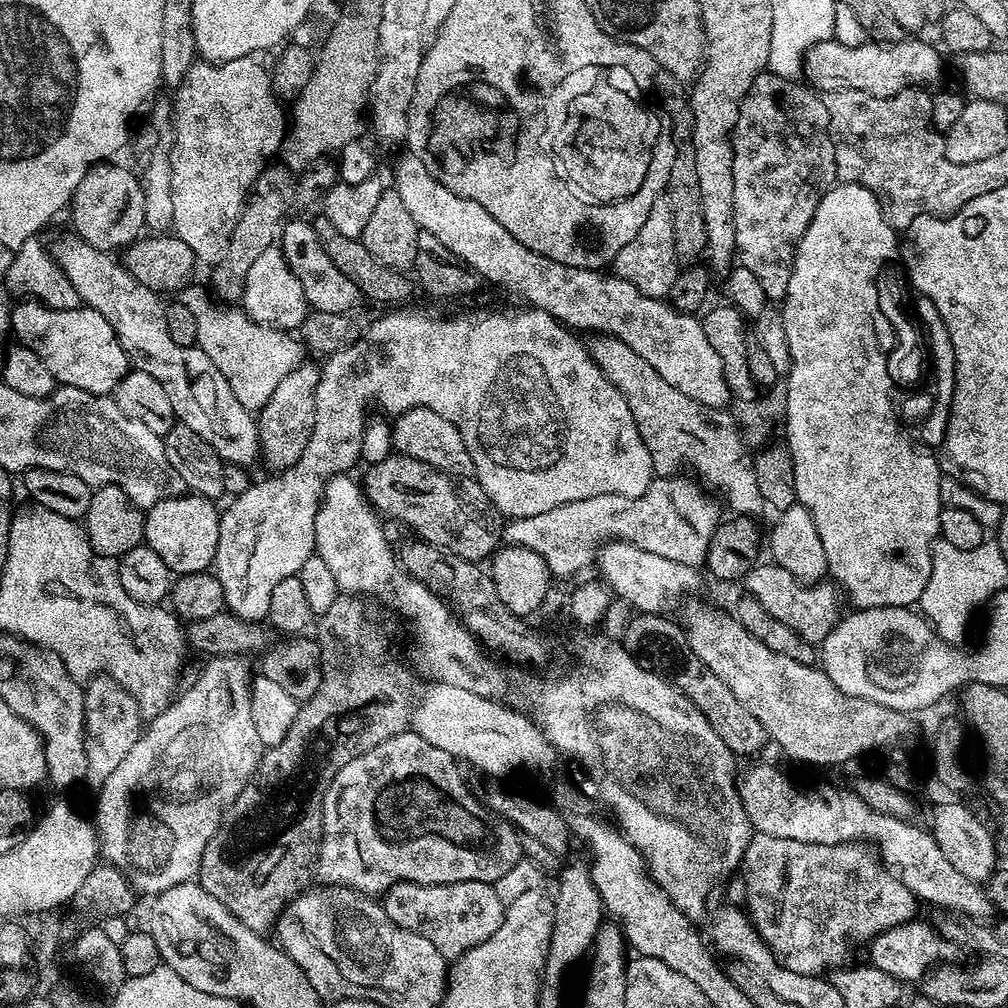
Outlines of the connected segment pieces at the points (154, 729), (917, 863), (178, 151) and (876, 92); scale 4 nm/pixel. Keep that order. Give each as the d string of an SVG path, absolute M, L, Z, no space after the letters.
M243 655L211 657L207 661L208 665L197 674L196 681L185 692L183 689L164 711L159 712L157 716L151 717L149 724L152 725L149 728L147 725L141 731L138 742L134 742L134 747L126 754L126 759L119 766L114 766L114 774L110 774L110 778L106 778L106 782L99 785L98 792L100 792L100 797L96 800L94 827L99 839L105 845L112 844L116 839L120 839L121 865L119 864L119 867L124 870L136 868L136 873L131 873L130 883L137 893L147 894L169 890L172 886L191 881L197 875L202 864L202 854L207 850L210 838L214 838L214 834L220 829L220 822L224 819L224 813L227 812L228 807L235 800L239 800L245 795L248 779L261 767L260 756L262 760L266 749L264 743L258 738L258 730L254 730L254 718L252 717L250 685L254 679L254 668L252 672L251 666L244 660L247 659Z
M756 764L744 772L744 777L739 777L736 792L740 795L742 806L752 820L752 827L756 832L770 834L774 838L794 838L800 842L811 844L851 844L853 842L867 842L875 848L879 859L885 868L896 873L897 878L914 893L919 901L926 900L930 904L937 904L940 908L953 908L961 912L961 917L972 922L984 922L989 919L988 908L990 901L987 891L977 881L966 878L950 866L950 860L942 854L938 842L932 837L931 831L918 828L907 819L896 816L887 816L875 812L870 806L860 801L855 791L839 792L836 788L828 788L825 792L799 792L790 781L784 777L780 768L772 764Z
M243 56L225 64L194 63L174 92L176 141L170 158L170 186L174 202L171 231L182 242L186 242L186 246L190 246L201 265L215 266L220 263L230 242L230 234L234 234L240 212L254 185L261 179L259 176L264 163L276 151L281 151L286 135L285 109L284 112L280 109L282 104L272 88L269 69L263 68L258 61L259 59Z
M901 38L895 42L867 42L846 48L836 39L823 40L808 49L802 72L813 89L833 92L839 88L862 90L871 96L893 96L908 88L923 89L924 84L940 80L940 56L920 38Z

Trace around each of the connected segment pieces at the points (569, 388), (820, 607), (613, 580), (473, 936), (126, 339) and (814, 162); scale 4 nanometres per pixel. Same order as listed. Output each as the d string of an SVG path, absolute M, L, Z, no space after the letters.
M520 306L517 312L472 312L469 316L452 316L447 320L444 316L427 316L424 312L400 312L404 310L392 310L389 316L380 316L368 329L363 329L362 340L368 345L364 348L364 361L360 364L356 376L351 372L352 360L349 349L343 348L327 357L320 368L320 381L314 398L314 430L310 430L310 442L306 442L306 450L302 450L302 458L294 462L294 466L283 469L273 480L264 480L261 484L249 483L248 488L237 496L231 497L227 502L228 509L220 512L220 525L218 526L218 550L214 561L214 574L218 582L222 582L224 591L224 603L227 611L233 616L245 622L264 622L268 619L270 608L270 594L274 594L274 586L282 582L282 578L290 578L302 570L302 562L310 558L316 552L316 515L320 509L320 499L324 493L326 482L331 476L347 473L348 468L358 464L360 460L360 441L363 438L366 418L364 411L368 403L373 400L380 404L384 412L389 412L389 417L395 418L401 412L411 408L429 408L434 414L442 414L446 422L454 422L458 434L462 434L462 442L474 462L476 471L474 479L482 486L482 490L490 498L490 502L504 518L519 518L521 516L533 516L542 514L546 510L554 510L566 502L578 502L582 498L594 498L598 494L622 494L626 497L641 496L654 479L654 469L650 450L642 442L638 434L638 426L634 426L634 414L630 414L630 406L626 406L626 398L614 385L609 382L602 370L592 360L583 343L575 340L573 333L565 325L541 308Z
M775 562L757 563L742 581L743 591L762 604L766 614L774 614L778 622L790 626L809 646L820 646L842 616L840 596L837 585L832 582L817 582L807 585L803 580L794 578L790 570L778 566Z
M609 540L599 545L595 563L600 564L600 572L604 575L603 583L615 595L617 592L636 612L663 613L664 607L671 600L678 599L683 592L688 592L695 586L698 575L697 569L670 562L670 558L650 554L624 540Z
M405 880L383 893L386 914L398 926L430 938L445 958L455 958L474 946L486 942L498 926L506 905L498 898L495 887L486 882L454 882L453 884L411 884Z
M75 234L67 235L50 244L50 251L56 265L64 271L66 278L70 278L70 286L78 290L81 305L98 310L98 314L110 322L135 371L150 374L150 378L162 382L162 390L170 397L170 406L174 406L179 423L208 443L224 464L237 464L240 468L252 466L260 456L258 420L238 402L238 398L234 398L226 374L210 362L200 347L178 346L178 342L170 338L170 330L166 330L165 301L142 286L113 253L98 250Z
M767 70L760 72L758 78L754 78L746 98L740 103L738 122L732 131L732 169L734 170L732 221L734 222L734 238L736 239L735 259L738 261L739 267L750 270L750 274L754 274L754 278L758 278L758 282L762 285L762 290L769 302L783 301L784 295L787 294L790 286L792 263L796 257L796 248L800 244L800 239L806 234L806 230L814 218L814 210L818 210L818 202L822 202L822 198L837 183L834 146L828 133L828 115L826 114L826 106L823 99L807 83L787 80Z

